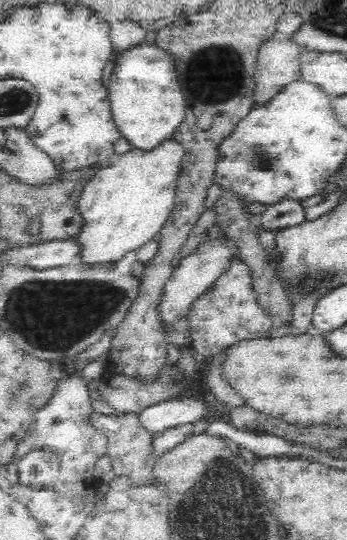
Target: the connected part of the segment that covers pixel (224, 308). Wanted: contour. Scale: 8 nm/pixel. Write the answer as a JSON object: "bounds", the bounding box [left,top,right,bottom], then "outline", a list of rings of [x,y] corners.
{"bounds":[192,259,275,356],"outline":[[[237,259],[226,274],[220,276],[204,298],[194,304],[192,312],[192,347],[204,354],[213,356],[221,351],[224,345],[244,339],[259,339],[272,336],[272,327],[275,325],[255,301],[256,295],[252,291],[252,277],[246,264]]]}

